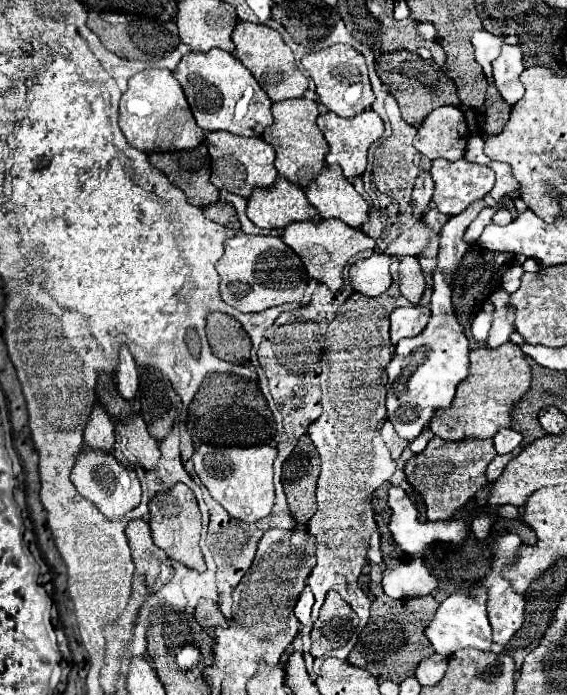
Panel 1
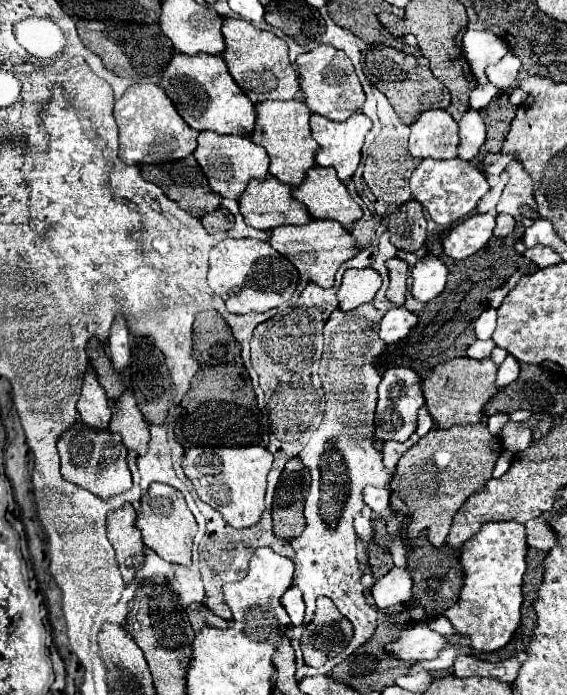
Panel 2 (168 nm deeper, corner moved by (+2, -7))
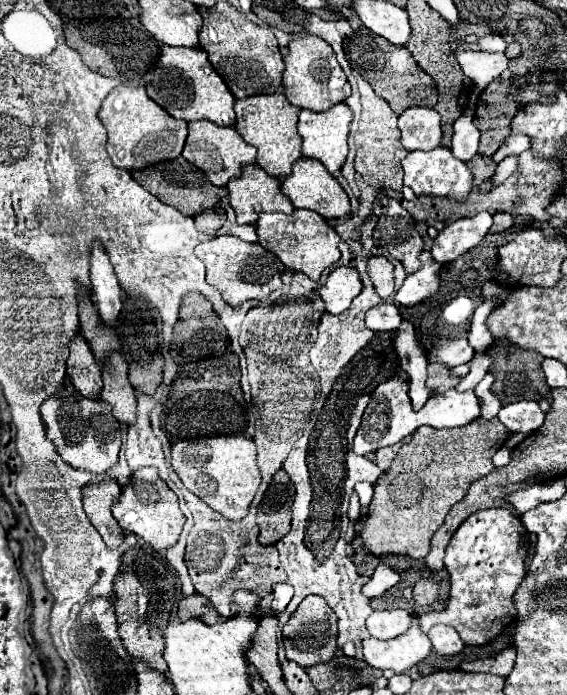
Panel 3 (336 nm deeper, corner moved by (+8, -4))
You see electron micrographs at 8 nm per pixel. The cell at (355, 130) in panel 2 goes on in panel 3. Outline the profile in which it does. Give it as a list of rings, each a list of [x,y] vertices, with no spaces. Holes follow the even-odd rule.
[[[340,102],[340,104],[334,104],[326,112],[300,110],[298,118],[300,118],[298,120],[298,136],[302,138],[302,156],[320,160],[330,174],[340,170],[344,160],[346,160],[346,154],[348,154],[346,138],[348,138],[348,126],[350,126],[350,120],[352,120],[350,108],[344,102]]]

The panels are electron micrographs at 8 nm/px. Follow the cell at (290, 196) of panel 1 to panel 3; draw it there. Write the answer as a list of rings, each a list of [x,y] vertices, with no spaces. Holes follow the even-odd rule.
[[[258,164],[242,166],[242,174],[232,178],[226,188],[238,224],[256,224],[262,212],[294,212],[290,198],[280,190],[278,178],[266,174]]]

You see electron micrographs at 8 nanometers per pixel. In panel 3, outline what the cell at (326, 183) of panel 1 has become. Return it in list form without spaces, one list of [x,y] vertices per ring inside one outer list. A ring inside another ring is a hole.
[[[300,158],[294,162],[292,166],[292,174],[286,176],[280,184],[282,194],[286,194],[294,208],[308,208],[318,212],[320,216],[324,216],[326,220],[336,220],[342,216],[350,214],[350,202],[348,196],[344,192],[344,188],[338,184],[338,180],[314,158]]]

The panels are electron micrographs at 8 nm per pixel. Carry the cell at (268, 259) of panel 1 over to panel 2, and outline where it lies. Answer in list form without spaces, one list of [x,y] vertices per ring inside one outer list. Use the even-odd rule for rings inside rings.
[[[224,239],[210,251],[208,285],[212,291],[228,301],[228,311],[234,315],[264,313],[286,303],[298,285],[296,267],[280,255],[268,241],[256,239]]]

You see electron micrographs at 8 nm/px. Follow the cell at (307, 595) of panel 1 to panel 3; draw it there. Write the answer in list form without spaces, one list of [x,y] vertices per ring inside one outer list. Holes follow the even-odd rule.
[[[274,584],[272,612],[282,612],[292,596],[294,596],[294,588],[290,588],[290,584]]]

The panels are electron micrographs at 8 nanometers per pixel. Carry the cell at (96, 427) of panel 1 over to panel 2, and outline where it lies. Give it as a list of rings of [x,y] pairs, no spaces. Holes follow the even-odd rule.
[[[88,369],[86,377],[84,377],[84,385],[82,385],[82,397],[78,403],[78,413],[80,413],[80,421],[94,429],[94,431],[104,431],[108,429],[112,411],[106,399],[104,389],[98,385],[96,375],[92,369]]]

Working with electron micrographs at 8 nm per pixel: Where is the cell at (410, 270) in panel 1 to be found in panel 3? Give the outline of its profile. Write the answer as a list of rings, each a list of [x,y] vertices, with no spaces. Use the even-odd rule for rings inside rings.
[[[370,256],[366,270],[378,296],[388,298],[394,292],[394,266],[390,260],[384,256]]]

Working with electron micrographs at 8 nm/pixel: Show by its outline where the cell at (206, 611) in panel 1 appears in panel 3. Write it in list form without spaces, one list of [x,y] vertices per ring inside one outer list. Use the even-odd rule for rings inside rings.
[[[192,594],[180,600],[178,606],[178,618],[188,620],[188,618],[198,618],[206,624],[216,624],[220,614],[214,610],[214,606],[200,594]]]

